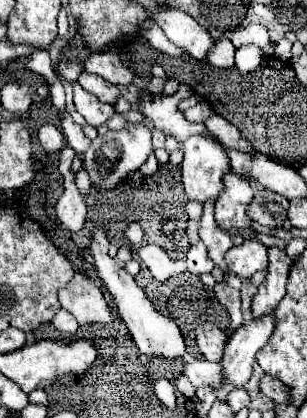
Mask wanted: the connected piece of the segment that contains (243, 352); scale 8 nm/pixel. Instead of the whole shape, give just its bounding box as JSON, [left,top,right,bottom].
[224,315,276,387]

